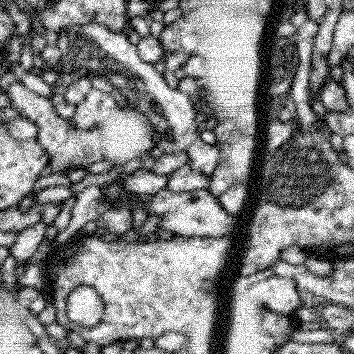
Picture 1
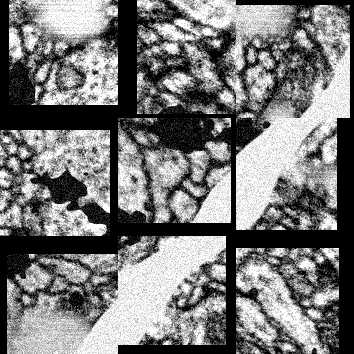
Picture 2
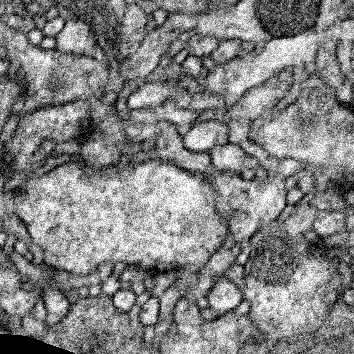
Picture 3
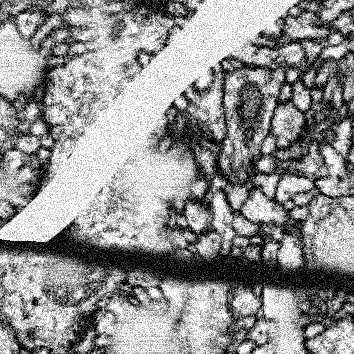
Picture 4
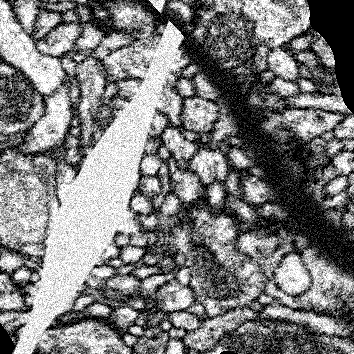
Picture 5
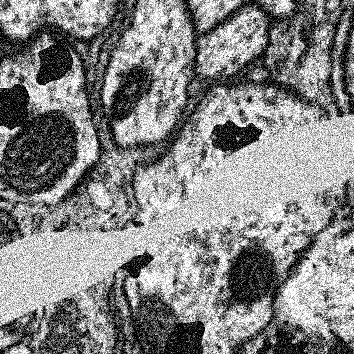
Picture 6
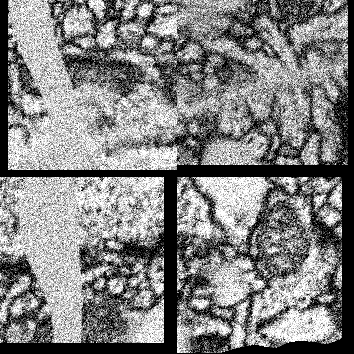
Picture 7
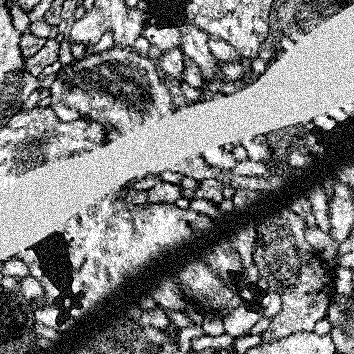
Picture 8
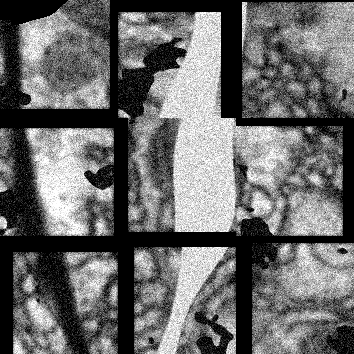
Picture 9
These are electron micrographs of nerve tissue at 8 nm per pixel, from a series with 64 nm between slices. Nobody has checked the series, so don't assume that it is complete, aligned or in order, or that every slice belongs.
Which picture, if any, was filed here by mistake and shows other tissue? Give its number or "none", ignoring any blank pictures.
6

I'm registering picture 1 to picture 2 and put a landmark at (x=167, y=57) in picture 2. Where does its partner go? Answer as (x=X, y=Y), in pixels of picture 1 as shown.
(x=66, y=213)

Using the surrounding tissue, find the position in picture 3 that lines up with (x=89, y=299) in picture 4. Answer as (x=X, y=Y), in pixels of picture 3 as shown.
(x=299, y=242)

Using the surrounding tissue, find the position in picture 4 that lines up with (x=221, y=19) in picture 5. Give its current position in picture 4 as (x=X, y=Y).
(x=77, y=301)

